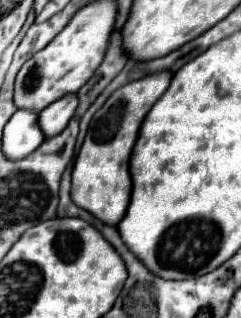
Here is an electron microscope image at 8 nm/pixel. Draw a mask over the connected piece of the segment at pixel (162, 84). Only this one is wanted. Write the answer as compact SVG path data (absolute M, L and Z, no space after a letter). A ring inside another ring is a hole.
M170 71L158 75L146 75L146 79L136 79L114 91L106 103L94 113L86 139L80 147L80 153L72 171L72 199L82 209L90 211L94 217L102 219L108 225L122 221L132 193L130 177L130 153L138 139L140 125L152 105L164 95L172 81Z

